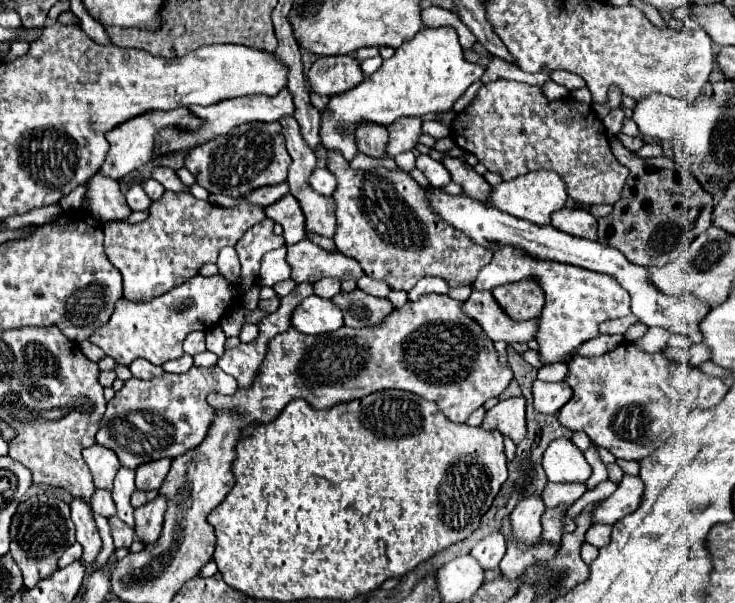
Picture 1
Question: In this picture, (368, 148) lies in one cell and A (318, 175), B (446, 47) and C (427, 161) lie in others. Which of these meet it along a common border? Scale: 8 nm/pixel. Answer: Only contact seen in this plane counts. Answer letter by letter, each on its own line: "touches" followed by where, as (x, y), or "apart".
A: apart
B: touches (364, 122)
C: apart

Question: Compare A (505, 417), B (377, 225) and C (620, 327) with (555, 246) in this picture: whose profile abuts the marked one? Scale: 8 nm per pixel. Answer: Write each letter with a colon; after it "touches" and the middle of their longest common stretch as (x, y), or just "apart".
A: apart
B: touches (452, 225)
C: touches (635, 316)

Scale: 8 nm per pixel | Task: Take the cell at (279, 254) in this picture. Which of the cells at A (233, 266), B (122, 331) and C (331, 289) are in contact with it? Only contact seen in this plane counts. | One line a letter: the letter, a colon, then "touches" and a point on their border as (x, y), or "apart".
A: apart
B: touches (263, 258)
C: apart

